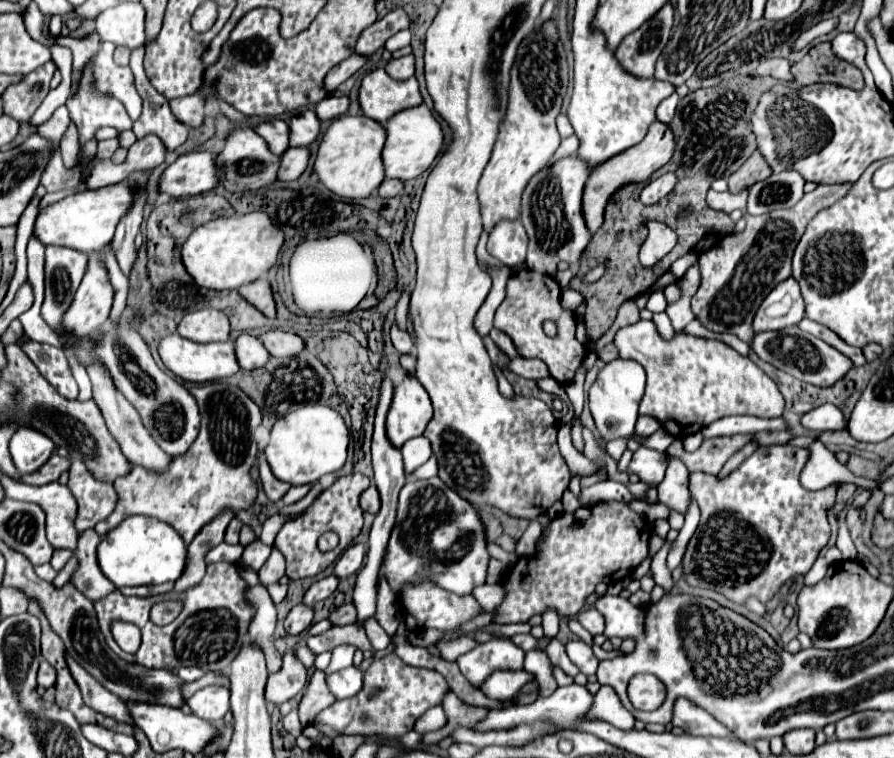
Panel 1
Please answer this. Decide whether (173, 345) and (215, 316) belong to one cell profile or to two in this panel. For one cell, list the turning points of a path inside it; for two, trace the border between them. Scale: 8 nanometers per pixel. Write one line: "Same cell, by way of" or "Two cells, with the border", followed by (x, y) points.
Two cells, with the border (177, 333), (187, 340), (203, 344), (226, 342), (232, 338)

